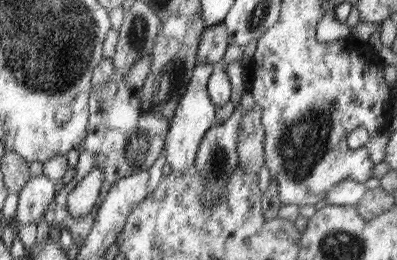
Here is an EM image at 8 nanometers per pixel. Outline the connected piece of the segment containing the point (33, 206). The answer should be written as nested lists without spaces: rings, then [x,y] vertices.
[[[46,176],[32,178],[19,193],[16,210],[18,227],[38,223],[56,196],[56,184]]]

